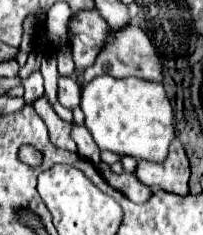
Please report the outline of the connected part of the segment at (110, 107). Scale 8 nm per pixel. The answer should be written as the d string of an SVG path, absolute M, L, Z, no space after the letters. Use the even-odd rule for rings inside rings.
M100 75L82 89L80 109L84 111L86 129L102 151L162 163L170 143L176 139L174 111L162 83L148 83L136 77L114 79Z

